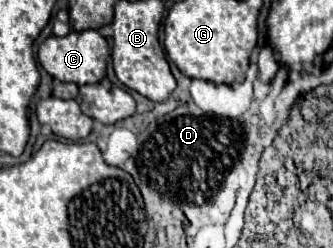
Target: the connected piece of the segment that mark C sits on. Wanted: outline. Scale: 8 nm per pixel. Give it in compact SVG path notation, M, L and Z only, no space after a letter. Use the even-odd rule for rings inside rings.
M71 31L65 37L47 37L39 47L41 67L57 81L71 81L77 85L97 83L105 77L109 61L109 45L97 31Z

